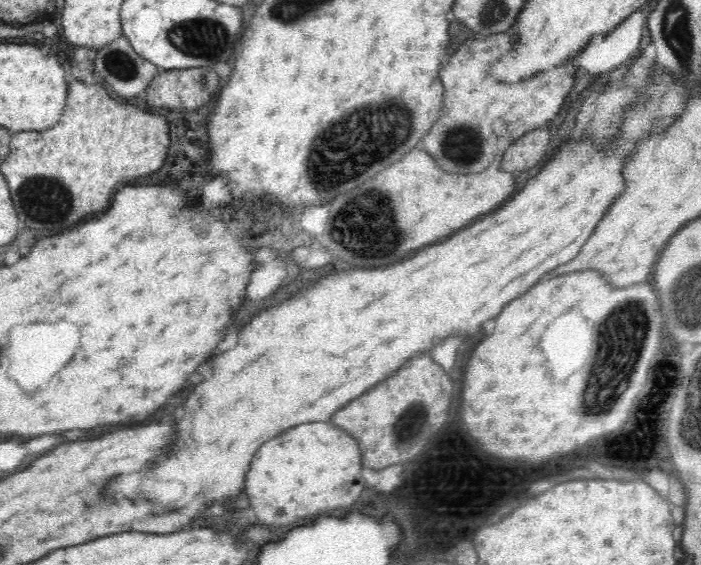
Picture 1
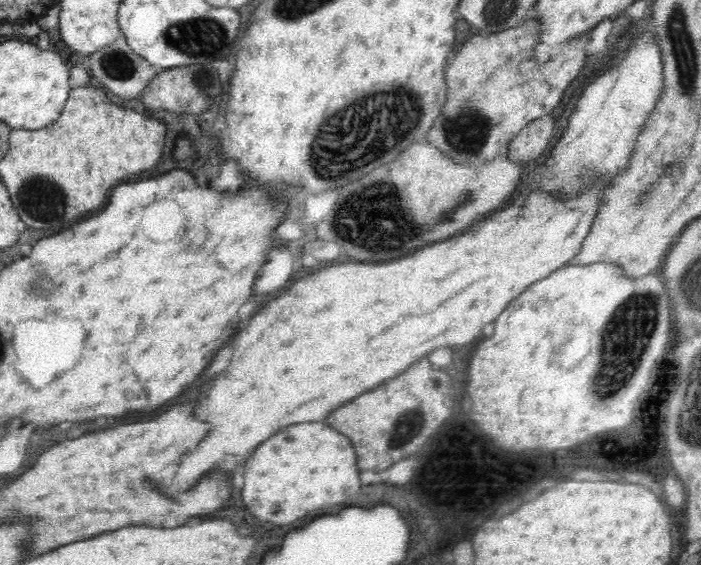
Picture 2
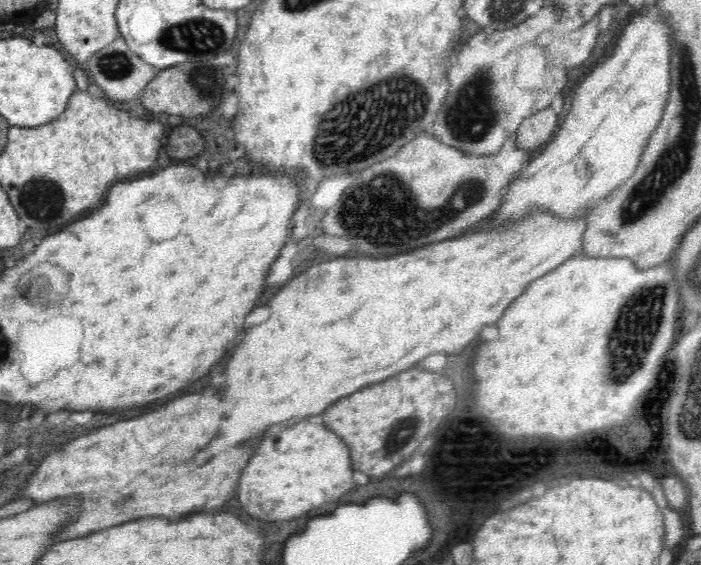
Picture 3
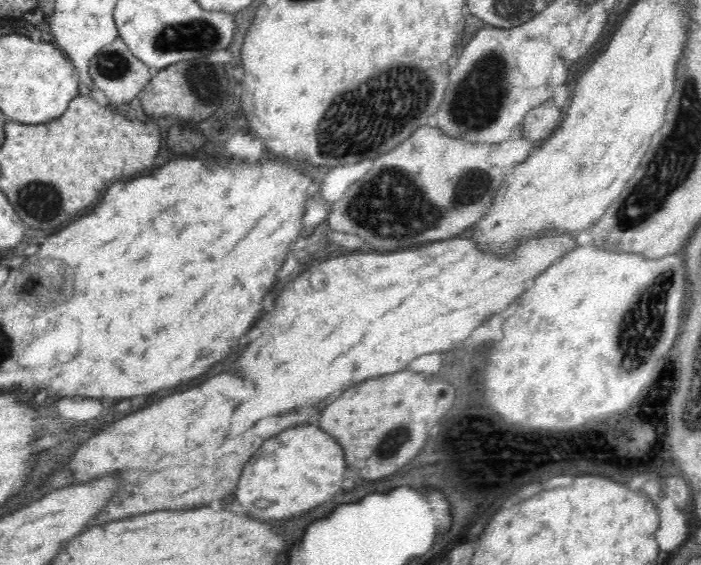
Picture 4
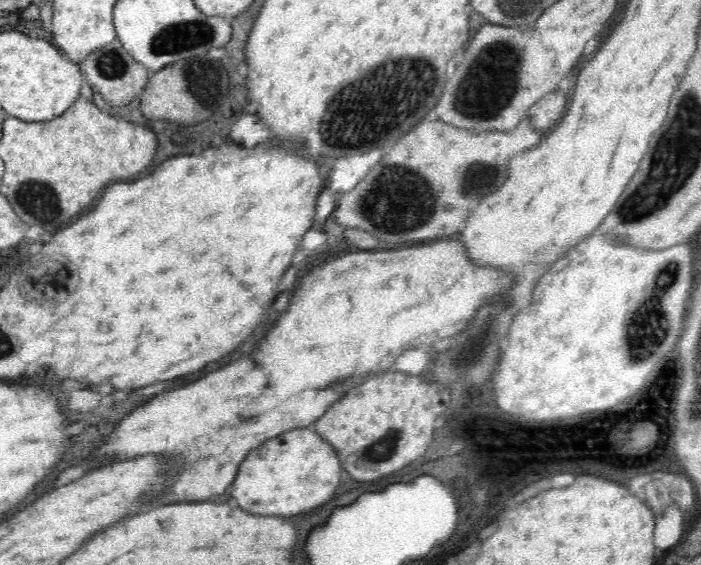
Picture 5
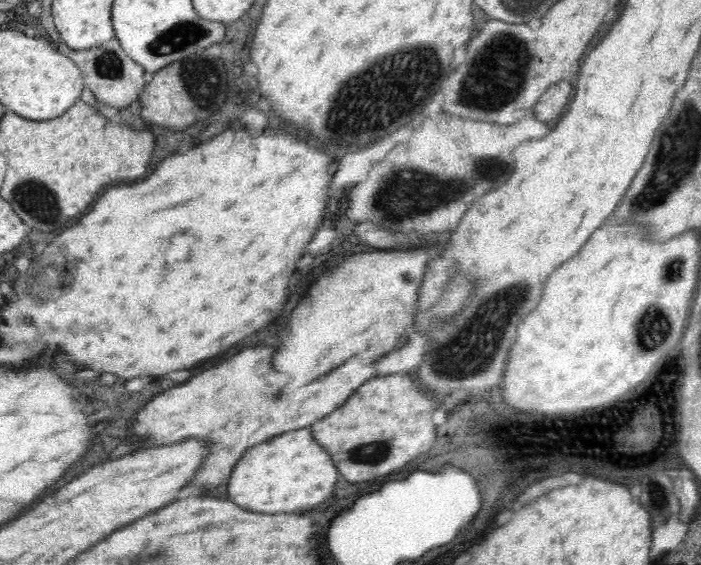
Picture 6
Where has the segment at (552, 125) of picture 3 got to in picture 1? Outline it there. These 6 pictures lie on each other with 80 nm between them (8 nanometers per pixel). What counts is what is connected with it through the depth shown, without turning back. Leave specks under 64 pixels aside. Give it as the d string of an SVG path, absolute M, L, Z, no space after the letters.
M547 125L529 130L520 138L517 138L500 156L500 169L518 175L522 170L532 168L540 158L544 158L544 152L550 142L550 130Z

